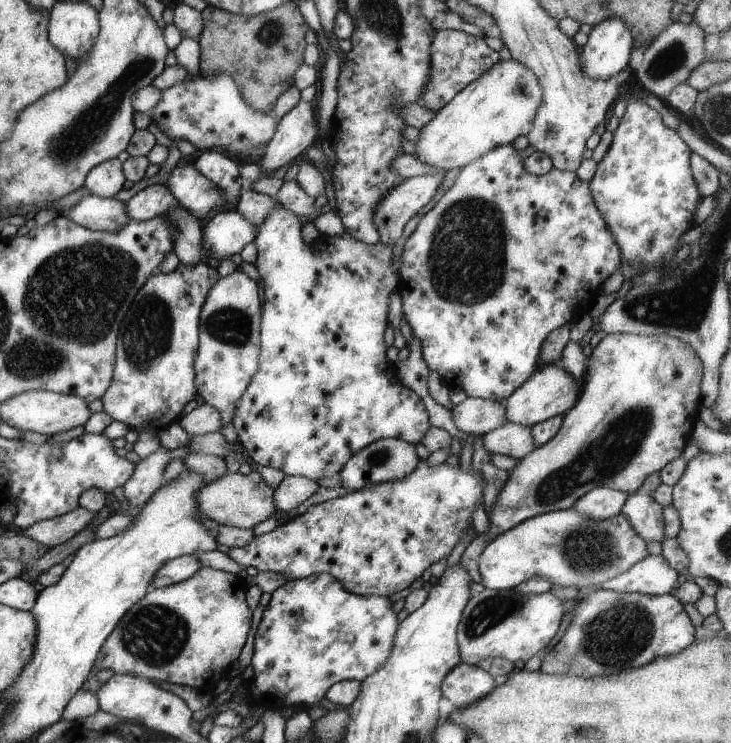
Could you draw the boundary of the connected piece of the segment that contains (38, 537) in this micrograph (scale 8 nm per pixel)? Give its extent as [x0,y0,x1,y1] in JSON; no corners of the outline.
[17,506,98,548]

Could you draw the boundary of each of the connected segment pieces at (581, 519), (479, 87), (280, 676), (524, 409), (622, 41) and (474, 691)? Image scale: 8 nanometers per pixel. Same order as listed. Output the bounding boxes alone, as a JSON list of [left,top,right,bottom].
[[476,507,647,590],[413,59,542,172],[243,573,399,710],[503,362,578,428],[579,17,632,79],[440,662,495,708]]

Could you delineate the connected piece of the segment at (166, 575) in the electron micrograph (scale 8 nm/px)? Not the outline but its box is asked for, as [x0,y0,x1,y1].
[147,553,201,590]

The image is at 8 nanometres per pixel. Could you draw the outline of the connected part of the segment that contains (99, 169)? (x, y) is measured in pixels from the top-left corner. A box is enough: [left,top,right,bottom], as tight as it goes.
[81,157,124,197]

